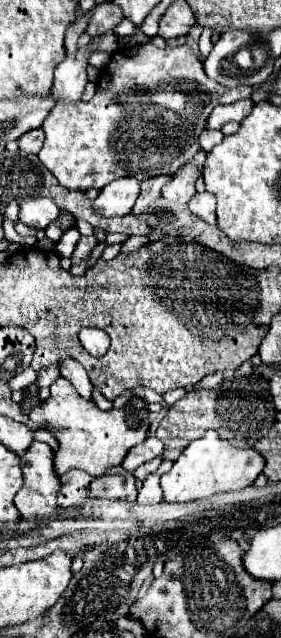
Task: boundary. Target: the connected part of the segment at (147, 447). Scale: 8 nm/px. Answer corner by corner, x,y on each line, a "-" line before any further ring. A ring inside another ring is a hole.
148,437
144,443
132,447
132,449
126,453
126,457
124,457
124,461
122,461
122,467
124,467
126,471
134,471
134,469
140,467
142,463
146,463
146,461
150,461
150,459
162,455
162,453
164,453
162,441
156,439
156,437

